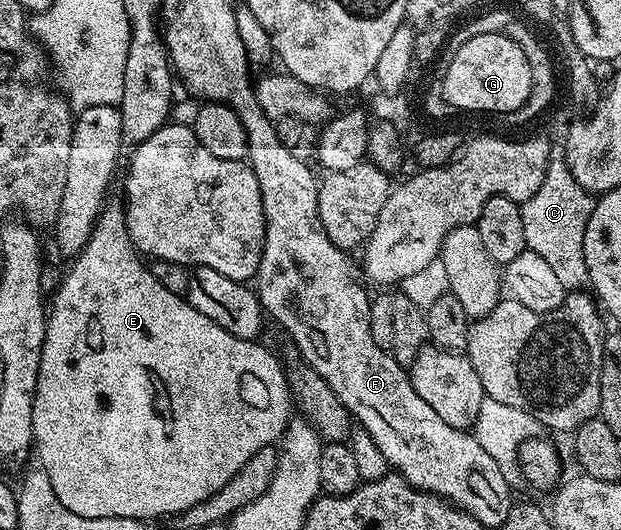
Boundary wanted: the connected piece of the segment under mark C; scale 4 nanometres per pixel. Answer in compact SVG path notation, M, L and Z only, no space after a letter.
M552 159L548 162L545 181L537 193L522 205L528 249L537 252L550 263L568 291L576 291L588 285L588 268L582 251L582 239L593 204L593 194L576 182L572 172L568 170L568 162Z

